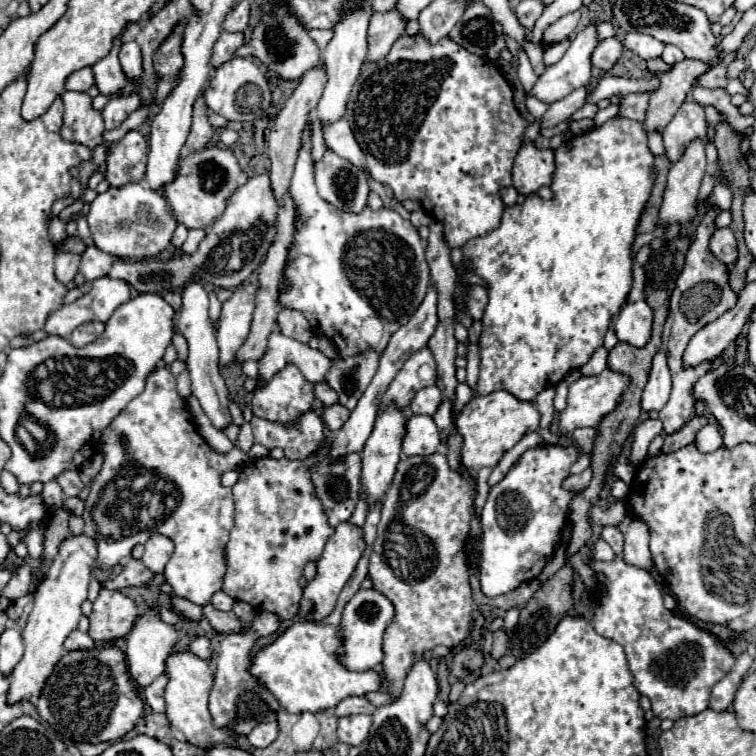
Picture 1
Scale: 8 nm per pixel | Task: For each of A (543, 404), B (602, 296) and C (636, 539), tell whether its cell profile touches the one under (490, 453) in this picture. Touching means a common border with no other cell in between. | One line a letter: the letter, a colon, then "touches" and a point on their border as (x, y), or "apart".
A: touches (538, 413)
B: touches (506, 391)
C: apart

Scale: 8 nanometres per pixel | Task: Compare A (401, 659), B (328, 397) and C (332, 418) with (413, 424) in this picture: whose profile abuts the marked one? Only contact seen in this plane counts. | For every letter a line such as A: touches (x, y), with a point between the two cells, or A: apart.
A: touches (420, 454)
B: apart
C: apart

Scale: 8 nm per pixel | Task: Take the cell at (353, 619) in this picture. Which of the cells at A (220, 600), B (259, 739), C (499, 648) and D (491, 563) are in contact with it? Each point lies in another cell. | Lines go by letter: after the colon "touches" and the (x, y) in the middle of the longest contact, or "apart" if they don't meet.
A: apart
B: apart
C: apart
D: apart

